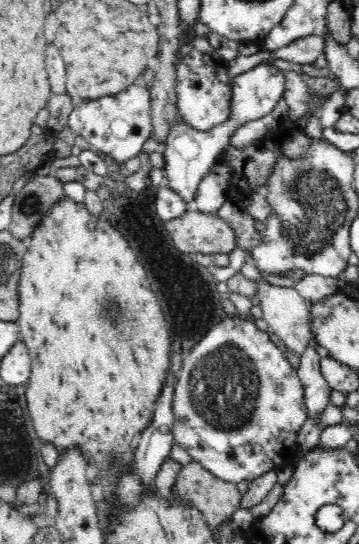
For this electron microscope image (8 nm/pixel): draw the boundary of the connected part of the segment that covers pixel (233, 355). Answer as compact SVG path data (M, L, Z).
M231 316L204 333L183 355L182 366L174 387L172 431L193 461L233 484L295 465L297 436L308 416L304 386L266 331Z

